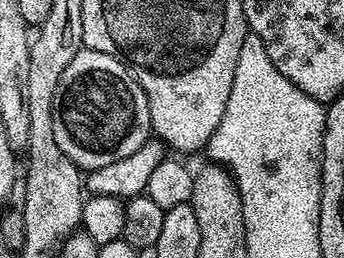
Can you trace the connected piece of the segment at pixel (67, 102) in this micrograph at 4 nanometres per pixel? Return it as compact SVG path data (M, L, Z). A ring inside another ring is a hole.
M81 48L78 56L66 64L66 72L62 72L62 80L58 80L58 88L54 92L54 137L58 139L58 148L62 148L62 152L66 152L66 156L70 156L81 171L118 164L118 160L134 156L134 152L138 152L138 148L153 137L146 92L117 58L106 56L106 52Z

